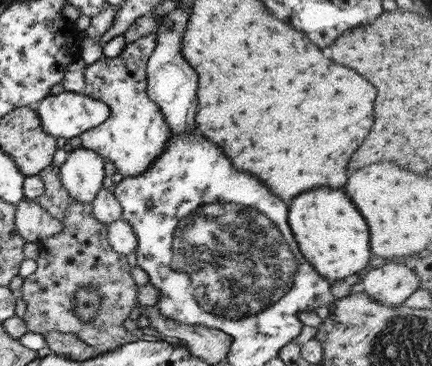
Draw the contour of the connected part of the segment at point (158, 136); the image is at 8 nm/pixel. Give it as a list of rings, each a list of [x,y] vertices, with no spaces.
[[[158,25],[149,35],[127,43],[119,55],[112,58],[105,58],[102,55],[94,63],[85,65],[84,69],[84,91],[82,94],[91,97],[91,99],[102,101],[109,108],[109,115],[99,125],[78,135],[81,146],[109,159],[122,177],[136,176],[148,170],[150,165],[160,156],[171,135],[163,114],[146,93],[146,63],[156,45],[157,29]]]

